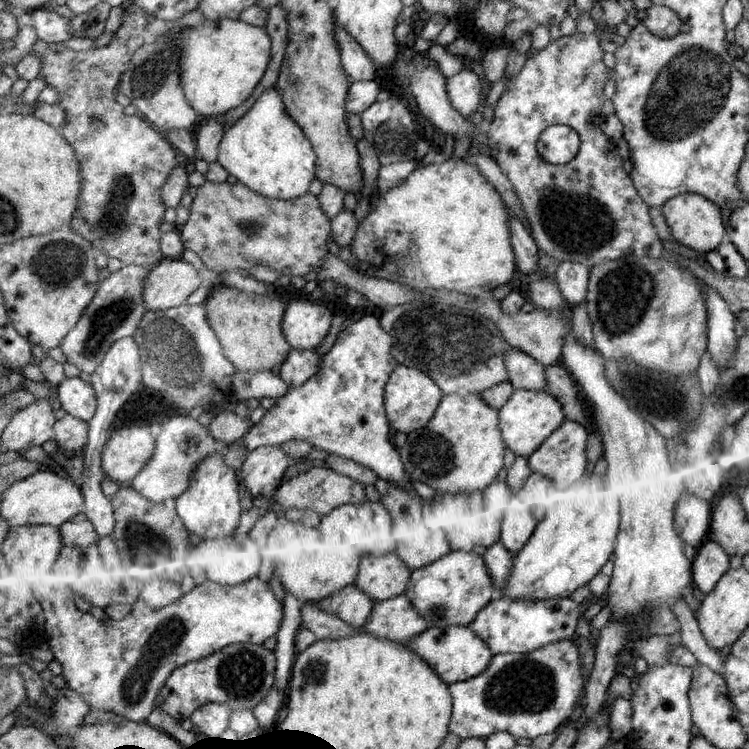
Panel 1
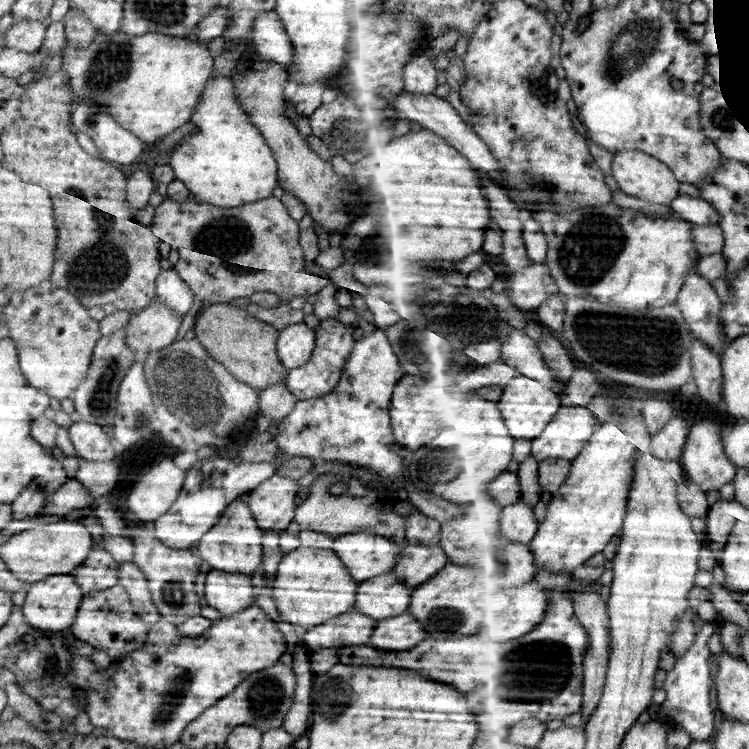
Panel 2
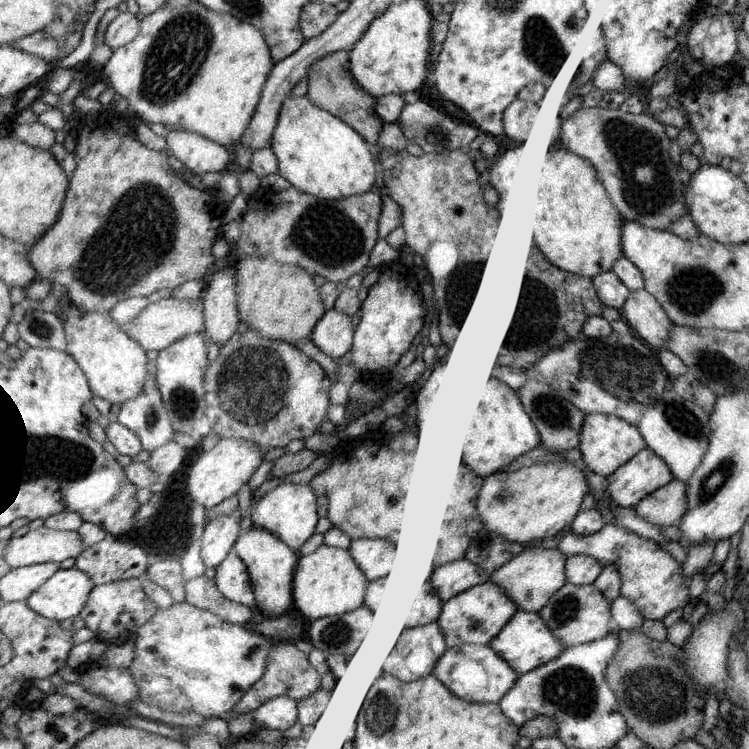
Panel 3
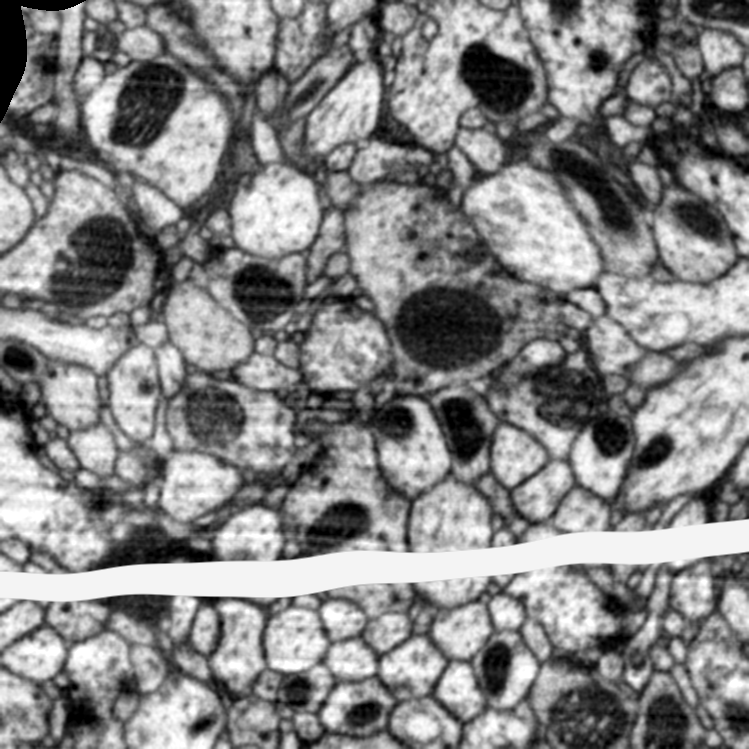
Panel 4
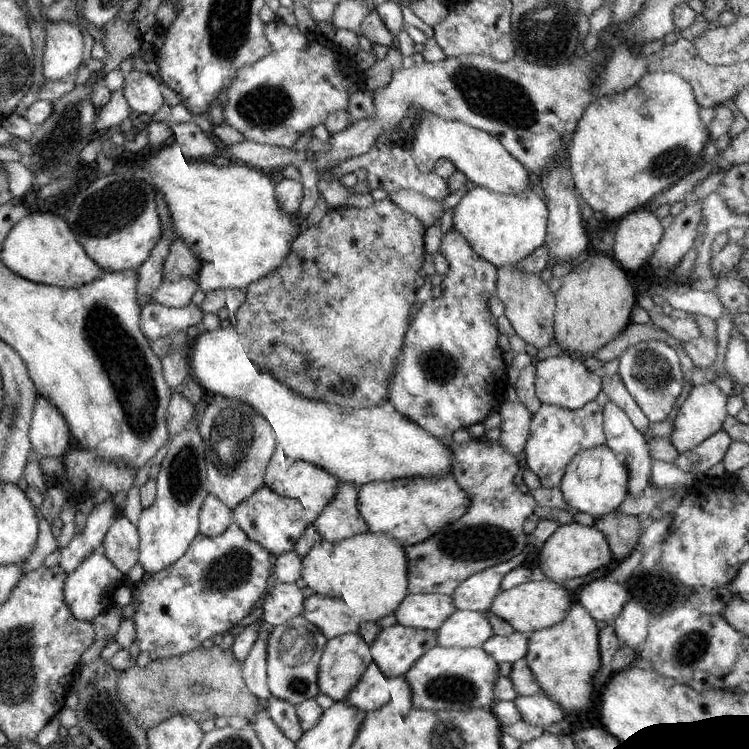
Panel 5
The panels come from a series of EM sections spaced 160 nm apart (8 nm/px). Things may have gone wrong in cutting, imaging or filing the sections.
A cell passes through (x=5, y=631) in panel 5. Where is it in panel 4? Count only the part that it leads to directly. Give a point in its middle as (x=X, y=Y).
(x=745, y=708)

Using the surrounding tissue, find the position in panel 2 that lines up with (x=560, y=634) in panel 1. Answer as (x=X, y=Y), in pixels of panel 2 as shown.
(x=572, y=614)

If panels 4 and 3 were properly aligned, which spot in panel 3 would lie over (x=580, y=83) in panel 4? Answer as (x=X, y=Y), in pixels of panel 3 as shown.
(x=646, y=59)

